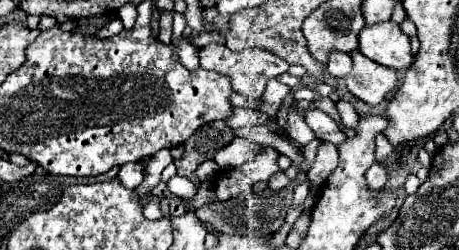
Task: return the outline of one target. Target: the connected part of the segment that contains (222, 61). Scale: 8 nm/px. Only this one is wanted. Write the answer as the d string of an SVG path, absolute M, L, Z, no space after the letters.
M208 44L208 46L200 48L198 56L200 56L200 66L202 68L216 70L216 72L228 76L234 90L248 96L250 100L260 100L260 96L266 88L266 82L288 70L288 62L282 62L282 58L274 56L272 52L264 52L260 48L250 50L250 52L232 52L226 46L220 46L220 44Z

